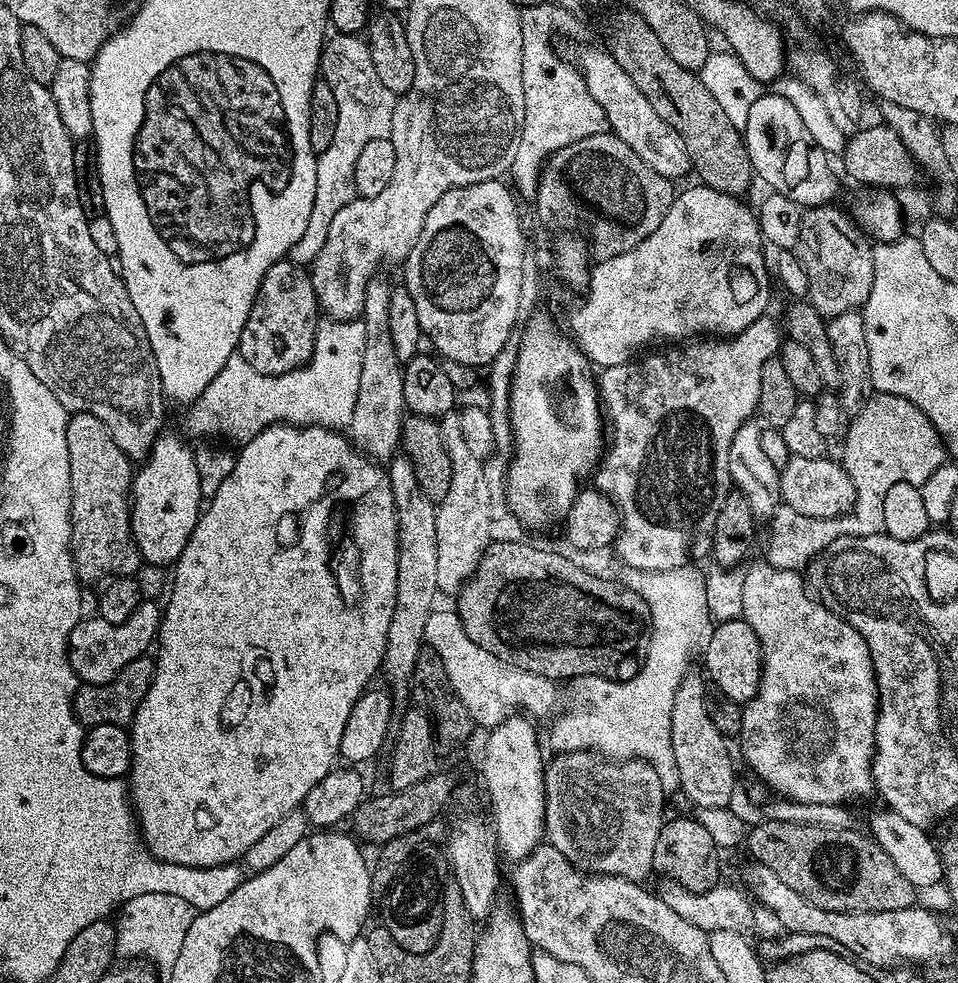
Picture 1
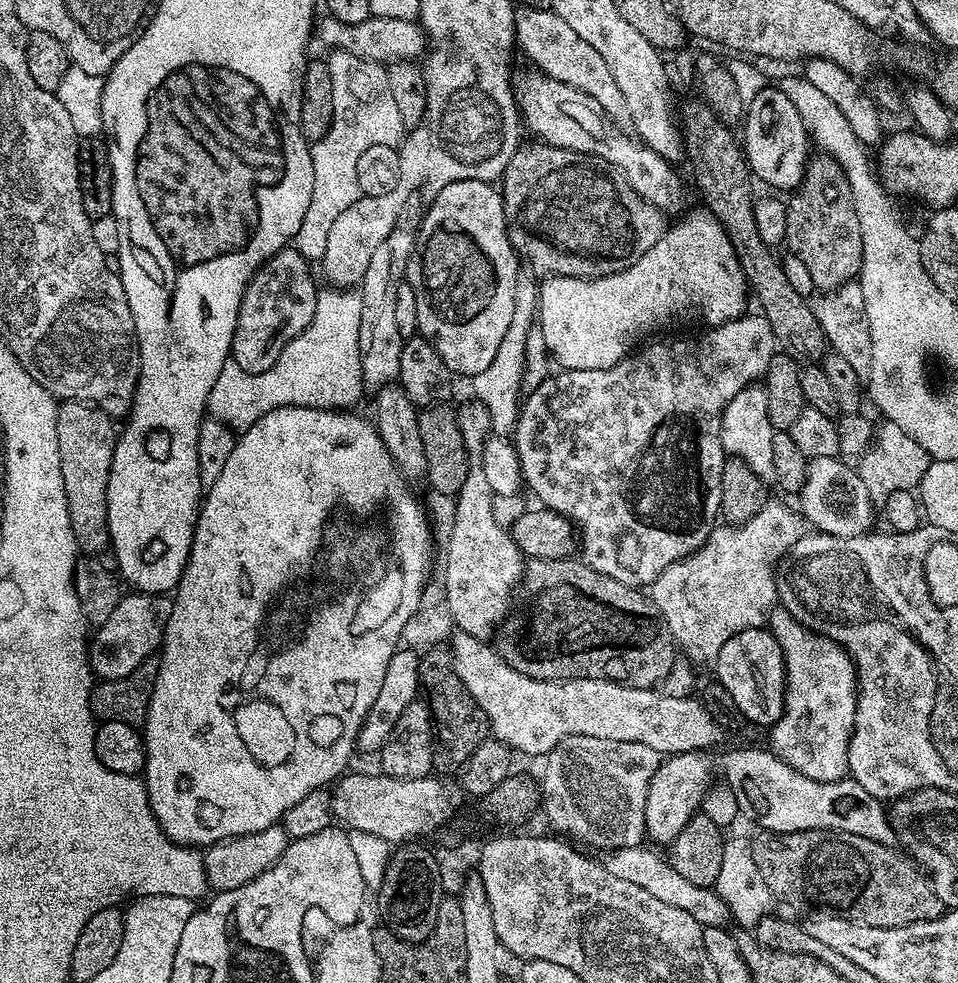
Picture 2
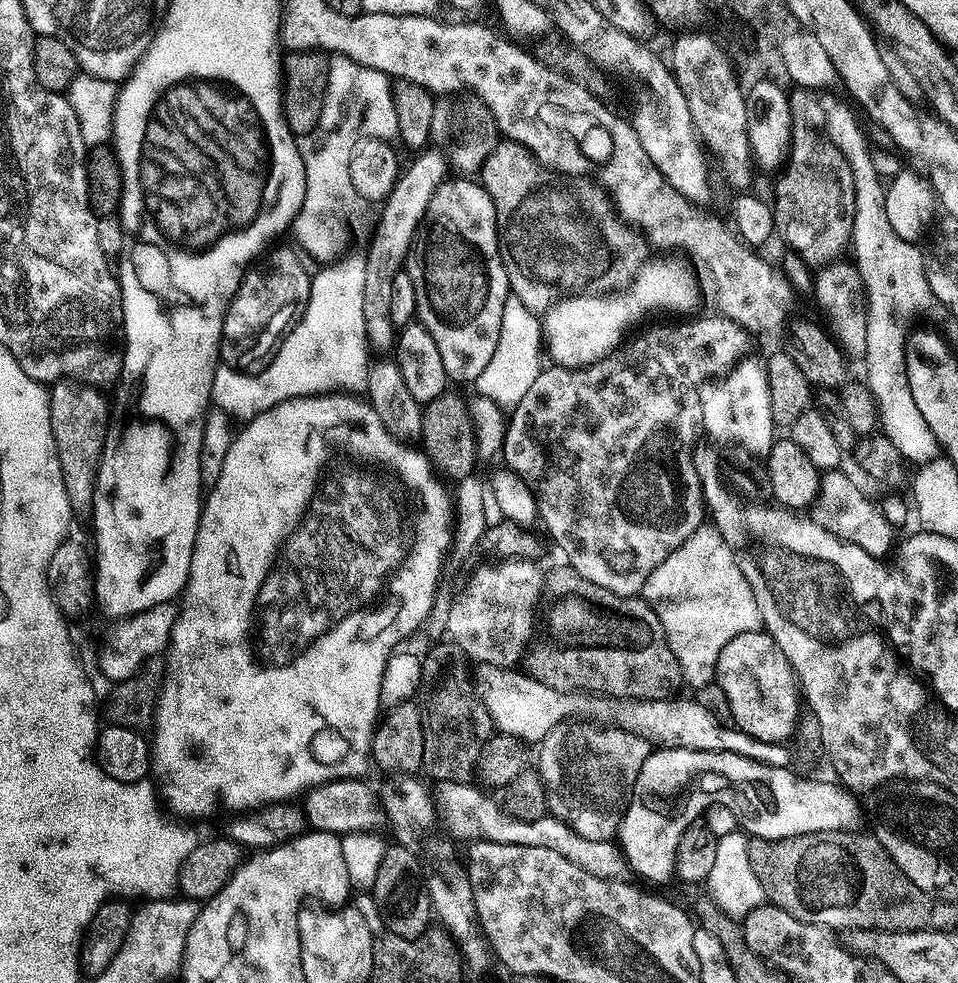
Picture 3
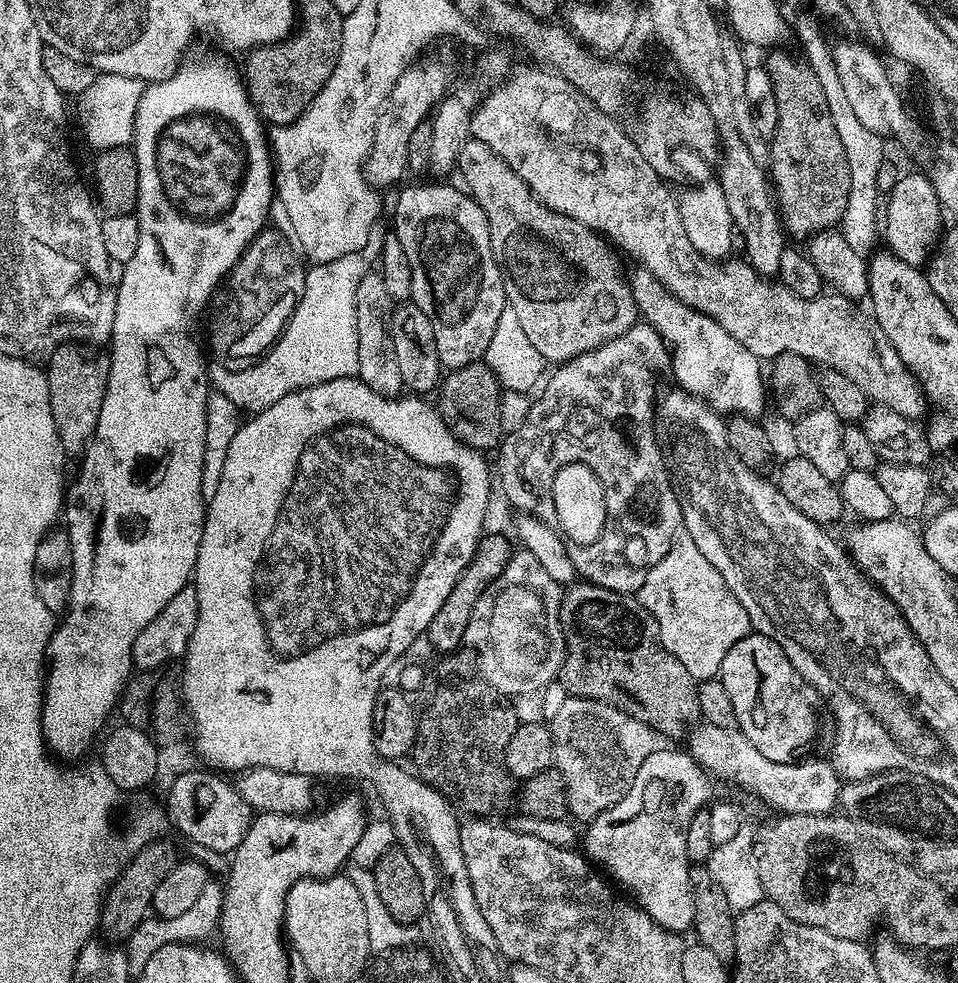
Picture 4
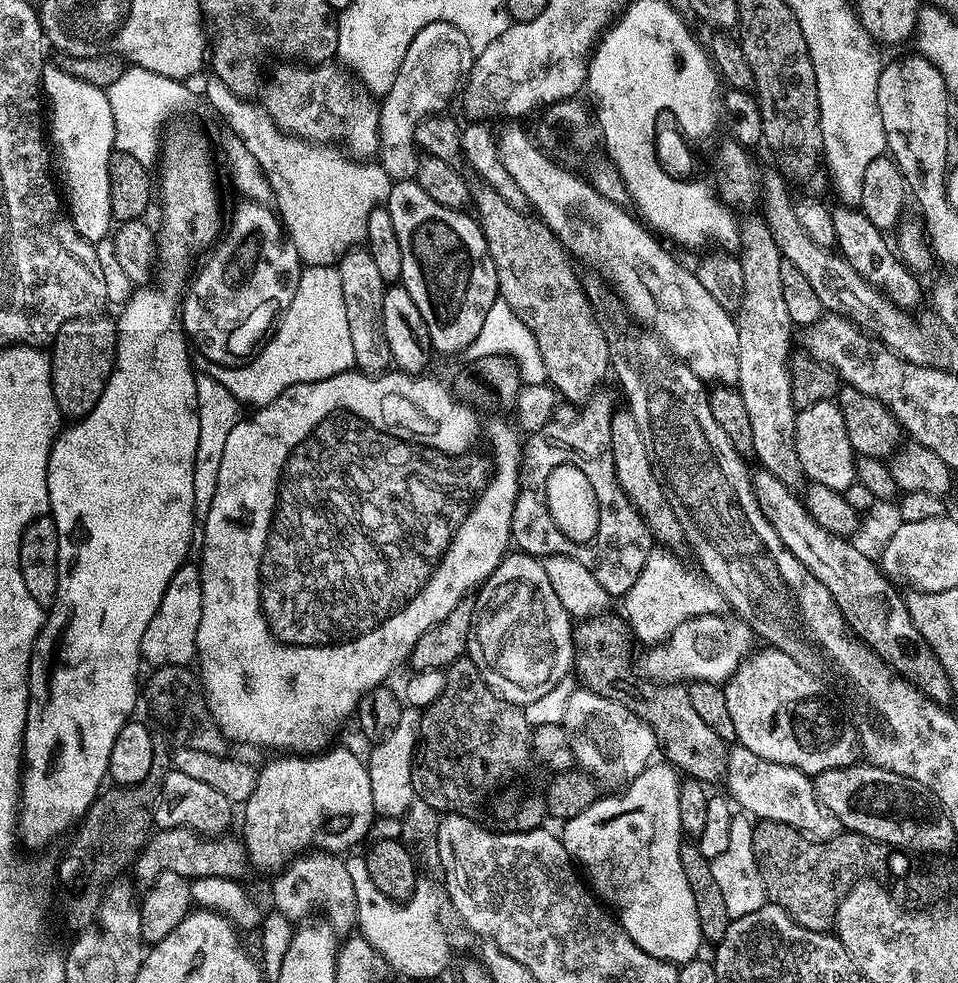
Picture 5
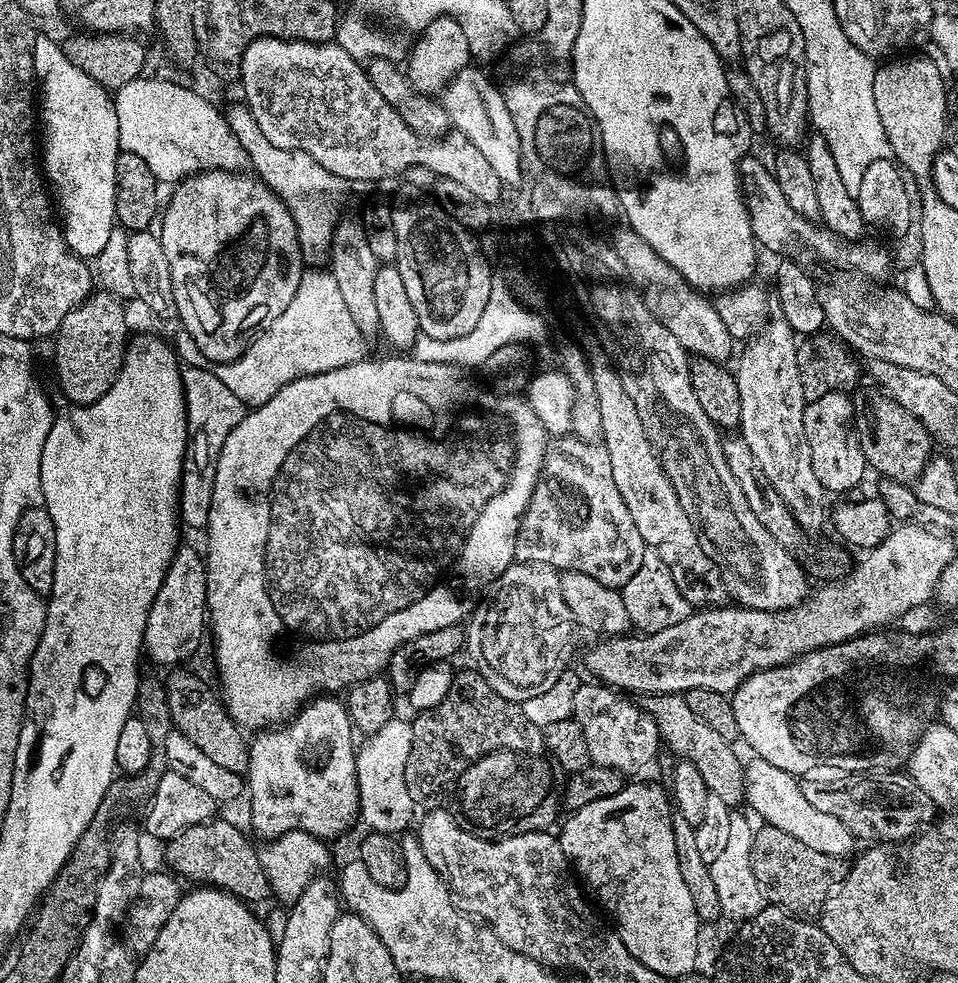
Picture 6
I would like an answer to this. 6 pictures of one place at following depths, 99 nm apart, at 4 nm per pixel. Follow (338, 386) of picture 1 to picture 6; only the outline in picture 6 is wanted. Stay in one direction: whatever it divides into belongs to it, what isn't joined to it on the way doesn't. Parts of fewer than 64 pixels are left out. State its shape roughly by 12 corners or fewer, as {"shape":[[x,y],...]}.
{"shape":[[328,270],[214,375],[249,409],[366,356]]}

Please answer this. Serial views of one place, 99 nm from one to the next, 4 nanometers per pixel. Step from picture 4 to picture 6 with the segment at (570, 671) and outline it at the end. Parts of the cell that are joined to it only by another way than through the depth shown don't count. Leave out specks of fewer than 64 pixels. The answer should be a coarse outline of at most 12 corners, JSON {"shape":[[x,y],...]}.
{"shape":[[683,695],[638,703],[663,747],[690,762],[709,792],[743,805],[744,764]]}

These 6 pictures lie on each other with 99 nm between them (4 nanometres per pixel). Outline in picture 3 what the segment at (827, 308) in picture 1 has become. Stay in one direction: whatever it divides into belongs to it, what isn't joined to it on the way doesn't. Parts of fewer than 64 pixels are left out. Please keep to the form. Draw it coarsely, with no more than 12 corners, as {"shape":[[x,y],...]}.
{"shape":[[815,91],[788,92],[792,135],[770,197],[809,266],[852,242],[854,174]]}

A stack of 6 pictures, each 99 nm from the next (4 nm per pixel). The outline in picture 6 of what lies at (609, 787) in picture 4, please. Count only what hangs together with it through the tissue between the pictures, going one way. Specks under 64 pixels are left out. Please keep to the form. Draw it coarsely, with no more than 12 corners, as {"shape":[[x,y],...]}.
{"shape":[[581,683],[572,716],[589,761],[625,774],[661,749],[635,699]]}

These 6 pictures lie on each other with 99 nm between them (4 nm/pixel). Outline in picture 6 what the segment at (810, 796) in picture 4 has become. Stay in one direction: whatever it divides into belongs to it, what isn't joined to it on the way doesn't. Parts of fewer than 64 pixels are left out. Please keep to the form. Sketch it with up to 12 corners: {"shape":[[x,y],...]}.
{"shape":[[752,758],[744,799],[764,819],[841,858],[854,837],[838,818],[810,806],[791,772]]}

